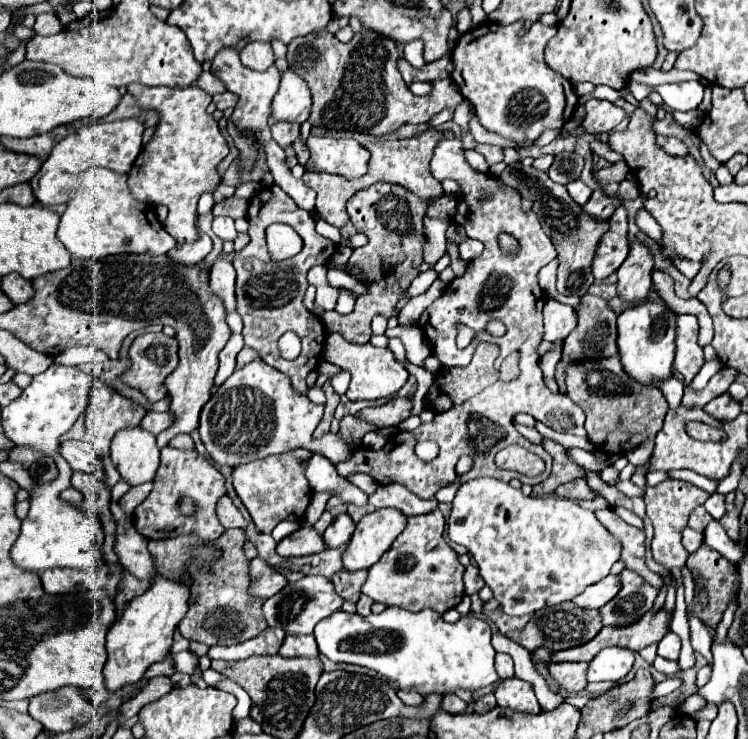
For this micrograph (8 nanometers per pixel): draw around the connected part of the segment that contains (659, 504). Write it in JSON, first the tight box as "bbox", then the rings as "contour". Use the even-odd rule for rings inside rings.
{"bbox":[644,479,708,569],"contour":[[[668,479],[656,487],[646,487],[646,495],[644,495],[646,515],[652,519],[652,525],[654,525],[654,539],[652,539],[650,547],[654,560],[666,569],[686,565],[688,551],[684,549],[684,545],[680,541],[682,539],[680,531],[686,527],[692,509],[698,505],[704,505],[706,499],[708,499],[706,491],[702,491],[690,483],[684,483],[684,481],[676,481],[676,479]]]}

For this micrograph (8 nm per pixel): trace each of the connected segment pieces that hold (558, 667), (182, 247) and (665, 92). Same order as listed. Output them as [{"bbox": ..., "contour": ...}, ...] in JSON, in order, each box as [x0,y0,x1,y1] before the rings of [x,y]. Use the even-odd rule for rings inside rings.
[{"bbox":[548,663,588,693],"contour":[[[552,663],[548,665],[548,671],[568,693],[578,693],[588,685],[588,663]]]},{"bbox":[168,229,212,263],"contour":[[[198,229],[198,239],[194,243],[178,243],[176,249],[172,249],[168,255],[174,261],[182,263],[198,263],[212,251],[212,239]]]},{"bbox":[656,81,704,111],"contour":[[[698,81],[658,85],[656,91],[660,93],[664,105],[672,111],[692,111],[702,103],[704,97],[704,87]]]}]

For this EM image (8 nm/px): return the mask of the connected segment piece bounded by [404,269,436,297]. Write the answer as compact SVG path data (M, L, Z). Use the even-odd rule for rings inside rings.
M428 269L426 273L420 273L416 279L412 279L410 287L404 291L404 297L414 297L414 295L420 295L424 293L436 279L436 271L434 269Z

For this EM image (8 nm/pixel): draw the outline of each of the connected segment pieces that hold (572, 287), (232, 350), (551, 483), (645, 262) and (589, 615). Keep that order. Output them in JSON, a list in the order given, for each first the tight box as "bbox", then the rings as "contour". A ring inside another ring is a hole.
[{"bbox":[498,163,608,295],"contour":[[[514,163],[514,165],[508,165],[498,175],[498,179],[516,187],[522,193],[522,197],[526,197],[534,203],[532,209],[538,215],[544,233],[552,239],[552,243],[558,251],[558,261],[560,261],[558,283],[556,283],[558,293],[562,293],[562,295],[584,295],[594,281],[592,259],[594,259],[596,247],[598,247],[604,231],[608,231],[608,221],[598,221],[598,219],[590,217],[582,207],[578,207],[572,201],[572,197],[568,195],[564,185],[552,183],[548,173],[544,173],[544,171],[524,167],[522,163]]]},{"bbox":[214,335,244,387],"contour":[[[232,335],[230,341],[226,343],[226,347],[220,351],[220,367],[218,367],[218,373],[214,377],[216,387],[220,387],[232,375],[232,371],[236,369],[236,355],[242,347],[244,347],[242,335]]]},{"bbox":[534,439,586,495],"contour":[[[542,439],[542,445],[544,449],[552,455],[554,459],[554,465],[552,465],[552,473],[548,479],[544,479],[542,483],[534,485],[534,493],[536,495],[548,495],[548,493],[554,493],[554,489],[562,483],[568,483],[568,481],[574,481],[574,479],[586,479],[586,469],[582,469],[580,465],[576,465],[566,449],[550,439]]]},{"bbox":[616,239,654,304],"contour":[[[634,239],[626,261],[616,271],[618,296],[632,304],[637,304],[644,297],[648,297],[652,289],[652,269],[654,269],[652,251],[648,249],[648,245]]]},{"bbox":[516,603,602,651],"contour":[[[564,603],[552,609],[540,609],[532,615],[532,619],[526,623],[524,629],[518,631],[516,641],[526,647],[528,651],[538,649],[538,647],[550,647],[554,651],[562,651],[562,649],[570,649],[570,647],[578,647],[588,643],[590,639],[594,639],[598,635],[598,631],[602,629],[602,619],[600,613],[594,609],[580,609],[572,603]]]}]

